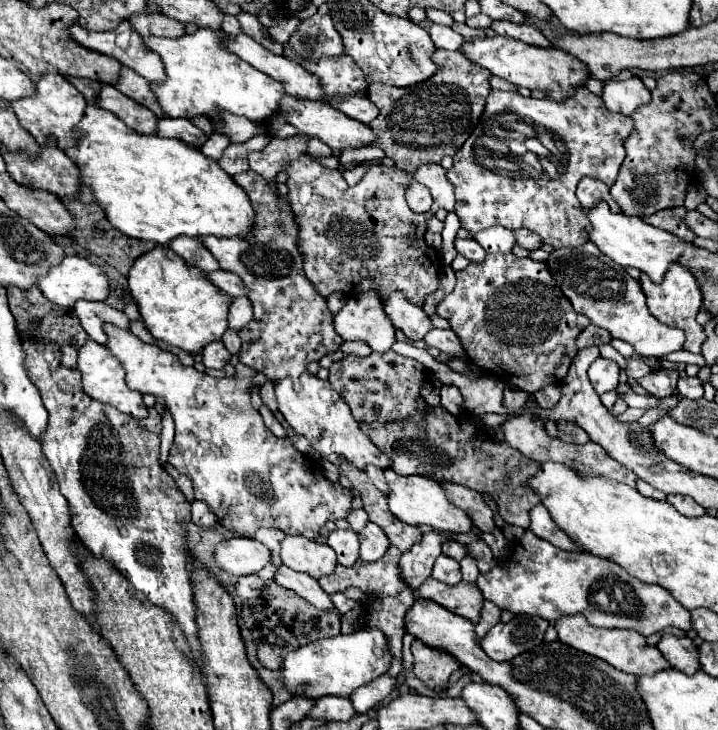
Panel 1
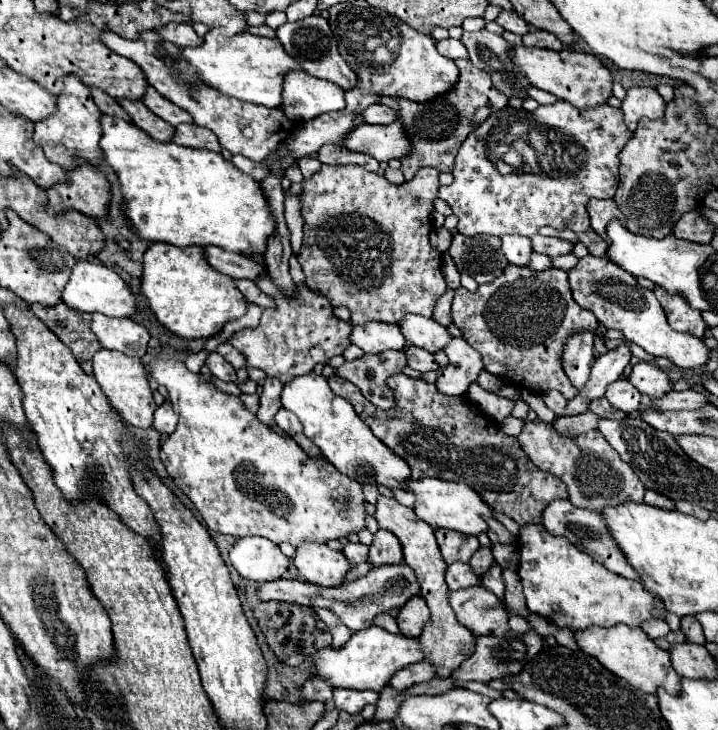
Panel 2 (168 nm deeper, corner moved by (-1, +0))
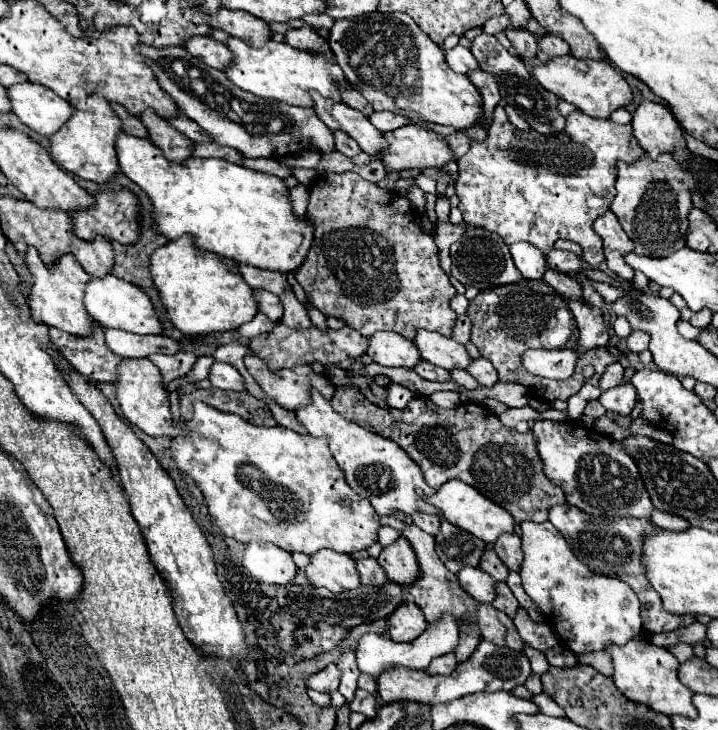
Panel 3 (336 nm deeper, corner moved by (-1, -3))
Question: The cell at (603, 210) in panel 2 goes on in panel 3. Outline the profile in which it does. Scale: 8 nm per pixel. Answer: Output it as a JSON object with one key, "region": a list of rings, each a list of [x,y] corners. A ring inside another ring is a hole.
{"region":[[[607,210],[603,216],[599,216],[593,224],[593,230],[603,240],[603,250],[609,270],[613,270],[623,280],[633,280],[633,268],[627,266],[623,260],[623,254],[631,252],[633,244],[629,236],[623,232],[623,226],[615,220],[613,212]]]}

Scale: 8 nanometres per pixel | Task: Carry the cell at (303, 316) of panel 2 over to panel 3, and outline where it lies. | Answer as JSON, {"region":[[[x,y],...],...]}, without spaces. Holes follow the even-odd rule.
{"region":[[[281,322],[275,324],[275,330],[257,336],[257,338],[249,338],[247,346],[251,348],[251,352],[255,356],[259,356],[269,368],[273,368],[273,372],[283,370],[283,368],[293,368],[299,364],[321,364],[323,368],[343,368],[343,370],[351,370],[351,366],[359,360],[359,356],[367,350],[367,338],[361,336],[359,332],[355,332],[353,328],[345,326],[341,330],[319,330],[317,326],[311,326],[307,330],[293,330],[283,326]]]}

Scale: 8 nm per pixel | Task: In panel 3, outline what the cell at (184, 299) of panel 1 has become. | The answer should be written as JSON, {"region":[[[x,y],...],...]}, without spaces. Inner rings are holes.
{"region":[[[187,236],[167,242],[151,254],[151,278],[159,292],[165,316],[183,334],[197,336],[235,330],[259,312],[253,290],[231,270],[229,262],[195,248],[193,240]]]}

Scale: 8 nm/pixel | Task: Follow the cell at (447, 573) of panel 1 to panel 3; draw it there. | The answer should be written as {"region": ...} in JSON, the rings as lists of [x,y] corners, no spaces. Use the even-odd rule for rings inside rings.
{"region":[[[463,568],[459,574],[459,586],[467,590],[469,596],[473,596],[477,602],[491,602],[495,598],[495,580],[487,576],[479,568]]]}

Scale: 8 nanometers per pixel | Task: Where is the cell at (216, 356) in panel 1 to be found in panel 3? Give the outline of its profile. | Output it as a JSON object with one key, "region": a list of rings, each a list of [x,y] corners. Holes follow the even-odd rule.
{"region":[[[215,362],[211,366],[209,380],[219,390],[235,390],[235,392],[243,392],[245,390],[241,374],[231,364],[225,364],[225,362]]]}

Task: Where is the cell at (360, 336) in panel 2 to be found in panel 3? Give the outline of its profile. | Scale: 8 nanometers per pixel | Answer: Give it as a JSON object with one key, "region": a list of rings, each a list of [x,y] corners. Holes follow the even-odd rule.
{"region":[[[375,332],[375,336],[369,338],[367,354],[377,364],[405,368],[413,368],[421,358],[415,344],[397,332]]]}

